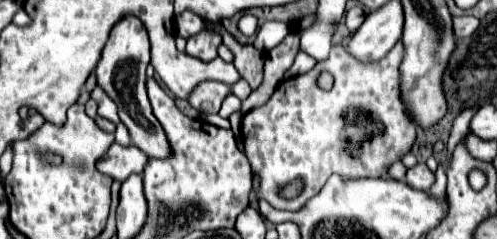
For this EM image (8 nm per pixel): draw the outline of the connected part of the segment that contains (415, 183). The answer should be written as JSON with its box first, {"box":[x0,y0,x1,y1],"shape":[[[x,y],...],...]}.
{"box":[406,163,436,191],"shape":[[[418,163],[416,167],[408,169],[408,173],[406,173],[406,181],[408,181],[408,185],[414,187],[414,189],[428,191],[428,189],[434,185],[436,177],[434,177],[434,173],[426,167],[426,163]]]}

